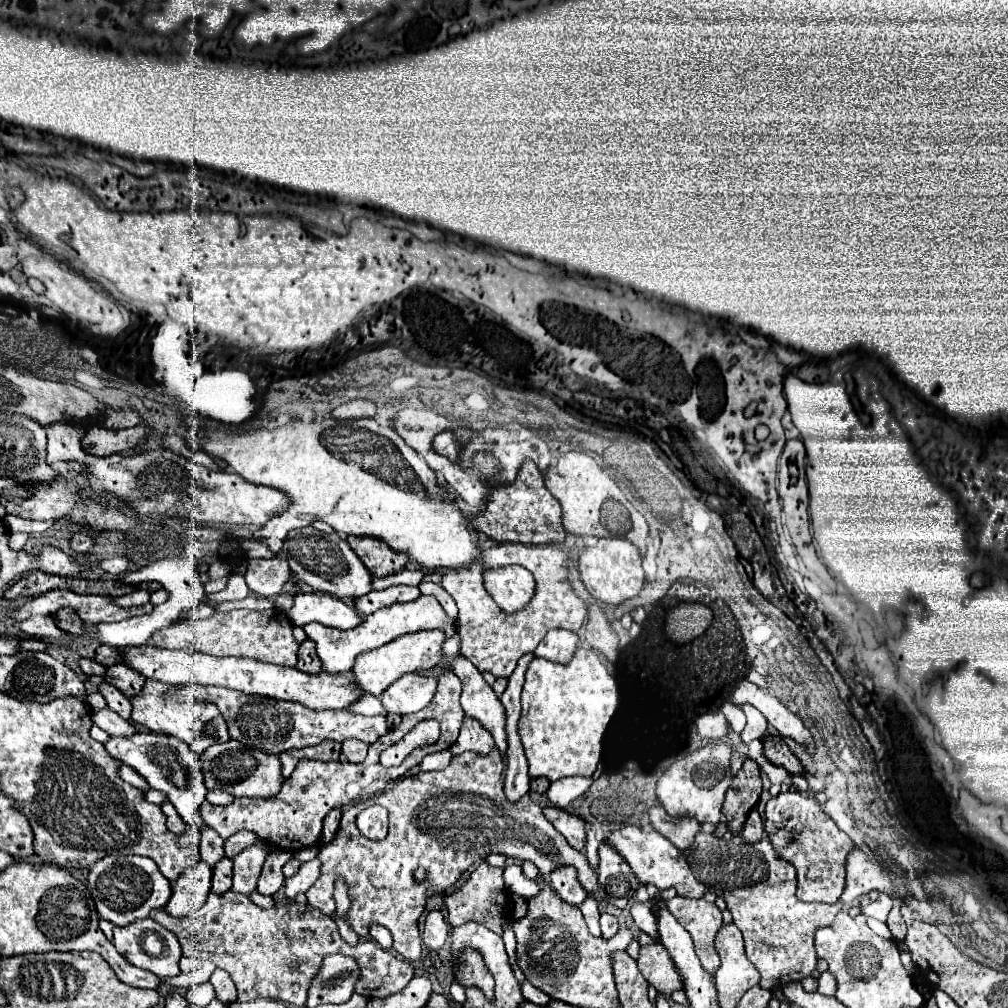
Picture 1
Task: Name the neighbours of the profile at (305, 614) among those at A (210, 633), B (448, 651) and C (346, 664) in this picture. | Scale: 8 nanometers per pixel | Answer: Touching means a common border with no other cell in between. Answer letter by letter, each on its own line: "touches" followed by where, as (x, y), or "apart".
A: touches (289, 618)
B: apart
C: touches (333, 626)

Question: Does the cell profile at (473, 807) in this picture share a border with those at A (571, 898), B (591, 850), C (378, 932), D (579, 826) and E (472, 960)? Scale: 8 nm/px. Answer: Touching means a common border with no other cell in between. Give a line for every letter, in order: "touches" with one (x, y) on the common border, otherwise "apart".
A: touches (576, 875)
B: touches (589, 861)
C: touches (384, 927)
D: touches (559, 831)
E: apart

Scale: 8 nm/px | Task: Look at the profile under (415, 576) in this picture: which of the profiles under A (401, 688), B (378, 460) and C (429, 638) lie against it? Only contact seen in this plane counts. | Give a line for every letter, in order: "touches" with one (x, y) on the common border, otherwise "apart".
A: apart
B: touches (416, 566)
C: apart

